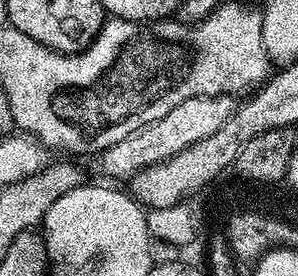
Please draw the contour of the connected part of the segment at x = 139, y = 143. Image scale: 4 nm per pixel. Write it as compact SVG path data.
M223 95L191 97L191 101L183 101L183 105L175 105L175 109L159 117L159 121L139 129L131 137L100 152L101 167L113 179L132 180L133 176L138 175L143 169L166 163L180 151L211 137L211 133L219 133L219 129L232 117L234 110L234 100Z

